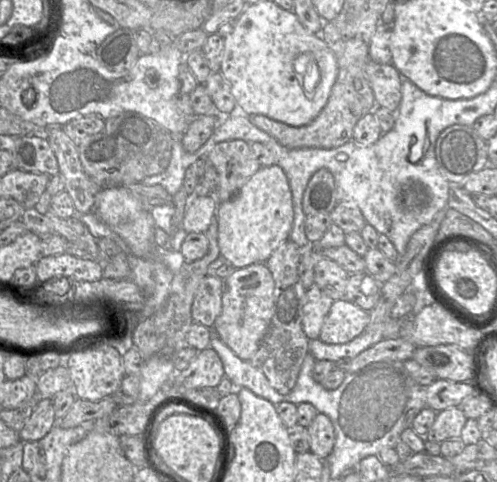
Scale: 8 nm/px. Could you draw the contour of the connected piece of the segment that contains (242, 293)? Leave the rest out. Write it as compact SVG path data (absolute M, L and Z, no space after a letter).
M265 264L236 269L224 278L222 310L212 328L240 359L249 361L257 352L273 314L274 279Z

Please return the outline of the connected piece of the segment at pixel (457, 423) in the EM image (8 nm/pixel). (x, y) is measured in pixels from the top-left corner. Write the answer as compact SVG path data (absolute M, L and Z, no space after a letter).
M451 407L437 412L426 440L440 444L444 441L460 439L466 421L467 417L460 407Z

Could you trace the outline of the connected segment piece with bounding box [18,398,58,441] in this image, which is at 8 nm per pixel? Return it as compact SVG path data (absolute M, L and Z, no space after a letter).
M41 399L29 420L18 432L20 441L38 441L45 437L57 423L52 399Z

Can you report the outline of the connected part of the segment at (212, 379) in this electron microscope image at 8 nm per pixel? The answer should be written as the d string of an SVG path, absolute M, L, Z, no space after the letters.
M208 347L201 350L184 370L174 374L174 385L186 389L216 388L224 377L220 357Z

